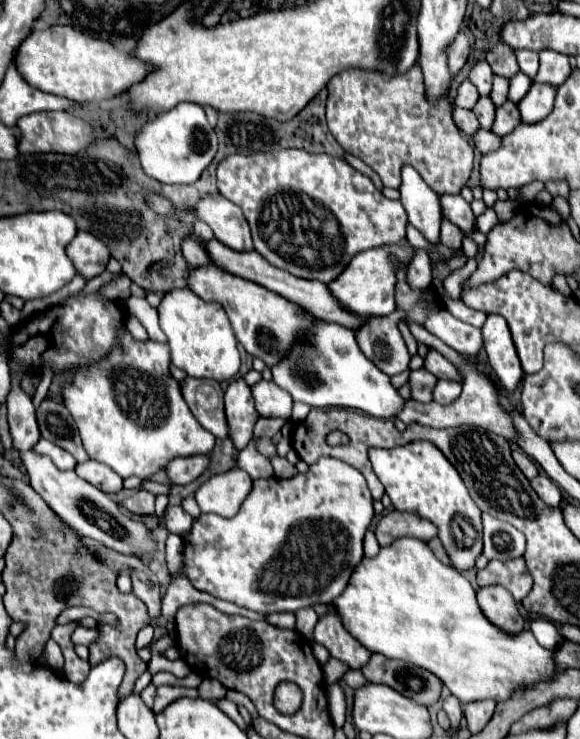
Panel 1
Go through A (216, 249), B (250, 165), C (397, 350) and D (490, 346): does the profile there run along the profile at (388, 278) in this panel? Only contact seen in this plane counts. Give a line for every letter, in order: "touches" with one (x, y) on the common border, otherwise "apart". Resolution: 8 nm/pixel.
A: touches (346, 306)
B: touches (365, 250)
C: touches (384, 315)
D: apart

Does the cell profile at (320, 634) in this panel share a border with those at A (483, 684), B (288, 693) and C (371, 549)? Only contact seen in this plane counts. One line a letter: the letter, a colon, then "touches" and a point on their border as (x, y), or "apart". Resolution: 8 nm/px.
A: touches (349, 631)
B: apart
C: apart

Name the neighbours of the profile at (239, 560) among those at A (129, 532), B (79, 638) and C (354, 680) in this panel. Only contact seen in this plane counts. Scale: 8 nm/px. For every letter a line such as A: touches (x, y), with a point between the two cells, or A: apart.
A: apart
B: apart
C: apart

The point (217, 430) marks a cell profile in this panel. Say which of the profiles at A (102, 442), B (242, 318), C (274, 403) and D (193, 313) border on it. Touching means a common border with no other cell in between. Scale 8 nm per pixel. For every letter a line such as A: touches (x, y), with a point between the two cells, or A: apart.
A: touches (193, 414)
B: apart
C: apart
D: touches (203, 378)

